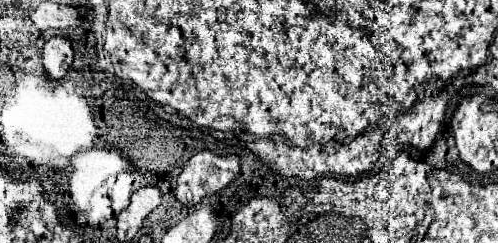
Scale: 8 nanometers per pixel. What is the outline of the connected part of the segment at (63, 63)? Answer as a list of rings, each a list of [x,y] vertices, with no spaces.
[[[53,37],[43,45],[43,69],[49,79],[61,79],[73,63],[73,49],[69,39]]]

